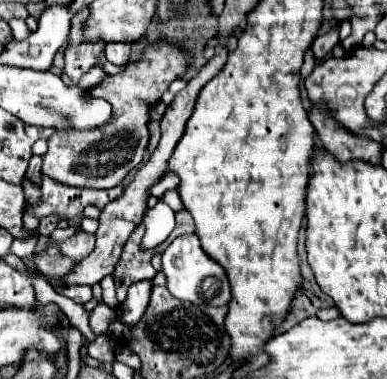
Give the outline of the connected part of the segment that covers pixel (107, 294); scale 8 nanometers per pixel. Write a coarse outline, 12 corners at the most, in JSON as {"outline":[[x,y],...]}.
{"outline":[[112,276],[100,282],[102,302],[112,310],[120,308]]}

